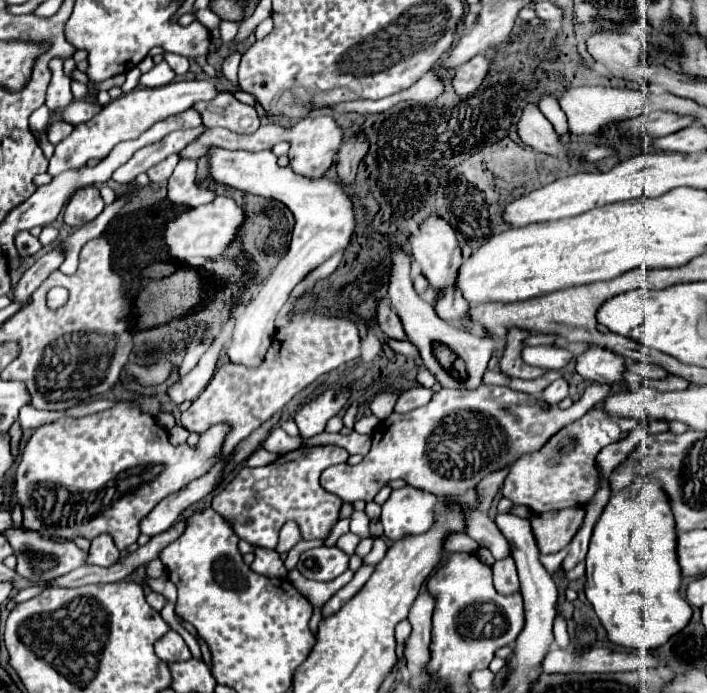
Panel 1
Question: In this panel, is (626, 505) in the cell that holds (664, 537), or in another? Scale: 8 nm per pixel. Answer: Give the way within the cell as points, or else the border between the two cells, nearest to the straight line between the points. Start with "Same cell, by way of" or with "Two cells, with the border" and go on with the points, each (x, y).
Same cell, by way of (649, 531)

